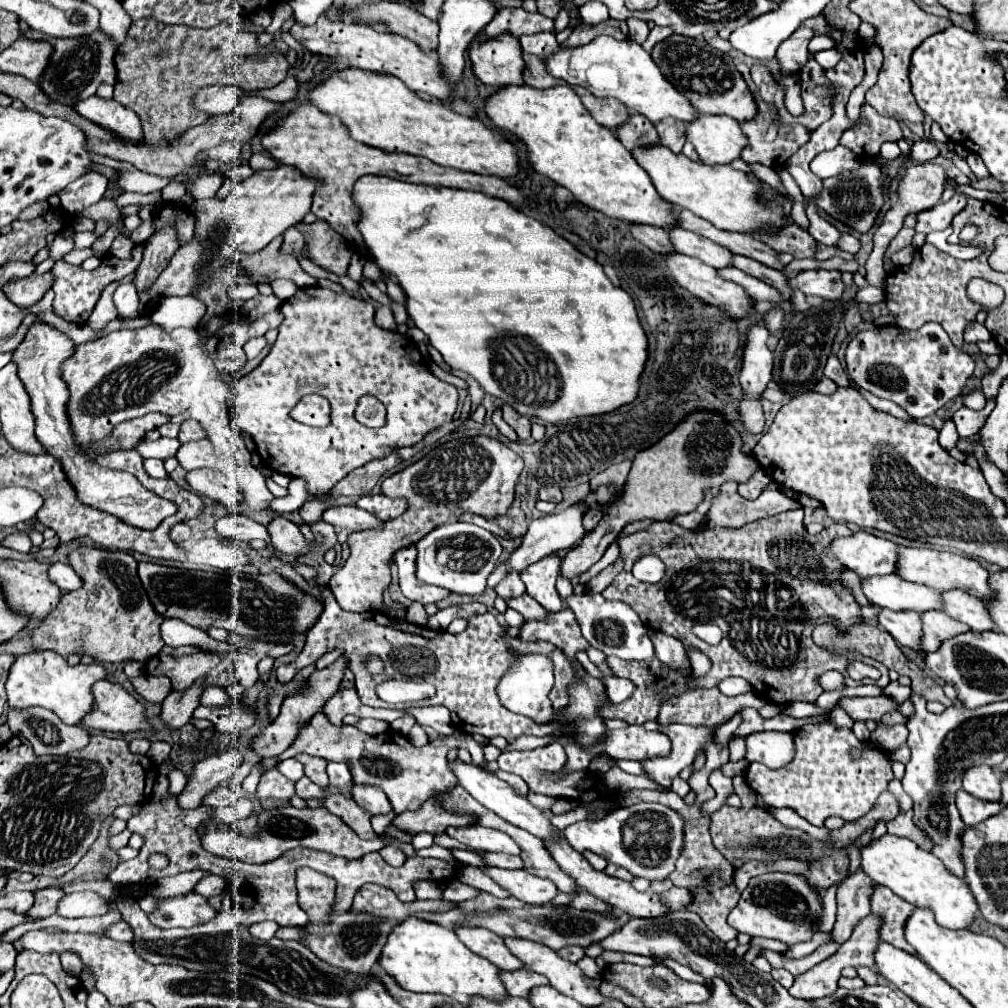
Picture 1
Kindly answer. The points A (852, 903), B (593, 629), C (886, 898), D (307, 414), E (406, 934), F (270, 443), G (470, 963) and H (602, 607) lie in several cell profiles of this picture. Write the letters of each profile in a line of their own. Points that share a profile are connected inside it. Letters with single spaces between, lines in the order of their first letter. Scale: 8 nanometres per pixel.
A
B H
C
D
E G
F

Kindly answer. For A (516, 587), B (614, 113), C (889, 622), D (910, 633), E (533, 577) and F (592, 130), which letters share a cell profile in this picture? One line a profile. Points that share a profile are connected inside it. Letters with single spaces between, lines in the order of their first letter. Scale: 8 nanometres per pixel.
A
B
C D
E
F

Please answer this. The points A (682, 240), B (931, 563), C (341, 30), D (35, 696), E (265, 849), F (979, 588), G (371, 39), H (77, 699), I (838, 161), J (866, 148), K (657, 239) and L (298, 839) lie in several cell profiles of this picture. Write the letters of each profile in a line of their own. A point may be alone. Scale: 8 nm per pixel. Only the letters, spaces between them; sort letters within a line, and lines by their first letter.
A
B F
C G
D H
E L
I
J
K

